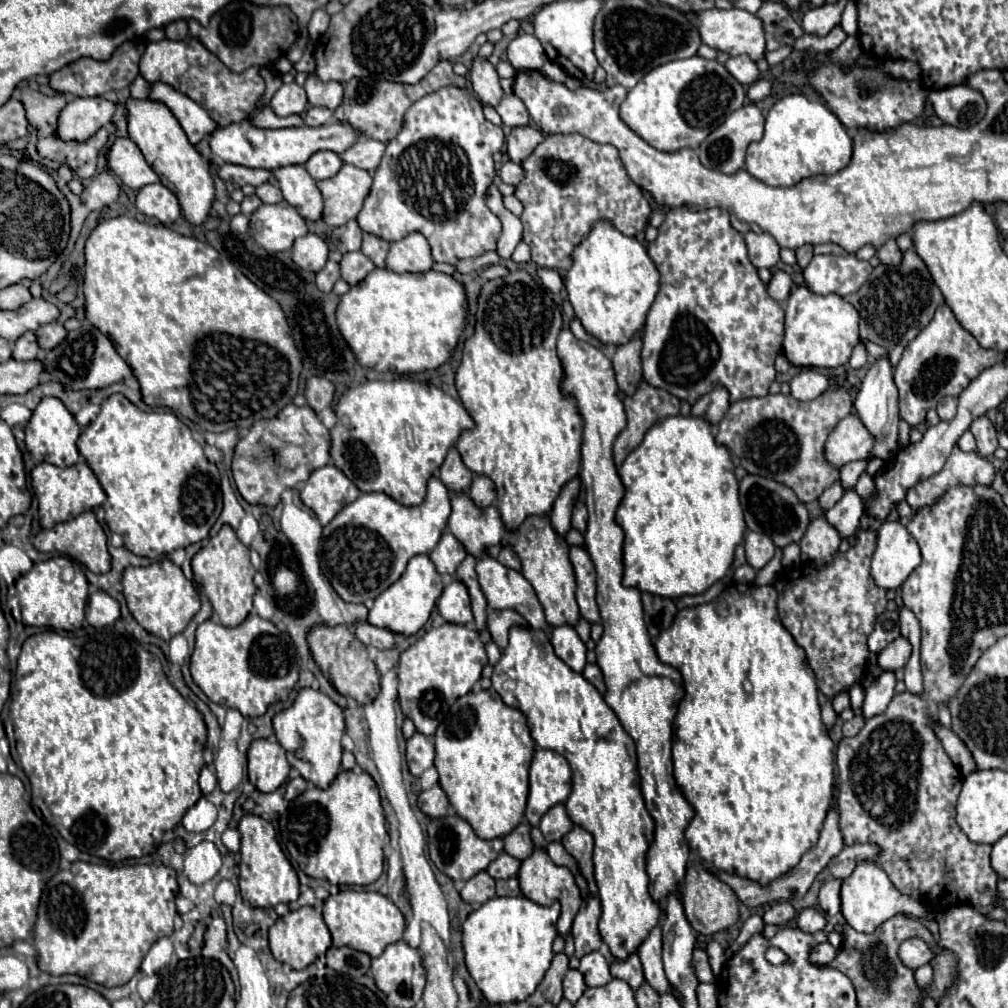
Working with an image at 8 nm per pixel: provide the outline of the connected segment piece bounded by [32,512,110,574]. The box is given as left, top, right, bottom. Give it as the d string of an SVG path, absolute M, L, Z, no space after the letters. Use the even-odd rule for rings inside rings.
M84 512L68 522L60 522L56 524L52 530L42 530L34 536L32 540L34 548L40 552L50 552L50 550L58 550L60 554L84 564L88 570L92 570L94 574L106 574L110 570L110 554L106 548L106 534L102 530L102 526L98 524L94 512Z

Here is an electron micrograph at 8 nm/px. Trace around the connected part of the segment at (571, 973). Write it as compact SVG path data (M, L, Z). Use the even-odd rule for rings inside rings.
M568 970L564 976L564 998L568 998L572 1004L584 994L586 982L584 976L578 970Z

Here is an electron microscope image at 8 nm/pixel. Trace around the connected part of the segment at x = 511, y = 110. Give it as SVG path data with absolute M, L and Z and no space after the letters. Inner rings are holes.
M512 94L512 96L504 96L504 98L496 104L496 112L500 114L502 124L504 124L504 126L510 126L510 128L526 126L526 124L530 122L526 106L524 106L524 104L520 102L520 98L516 98L514 94Z

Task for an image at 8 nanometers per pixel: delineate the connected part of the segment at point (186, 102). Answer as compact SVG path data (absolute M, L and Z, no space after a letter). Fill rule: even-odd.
M164 82L150 84L148 100L166 104L192 144L198 144L202 138L208 138L208 134L212 134L212 130L216 128L216 122L212 122L208 112L200 104L192 102L188 96L180 94L170 84Z

